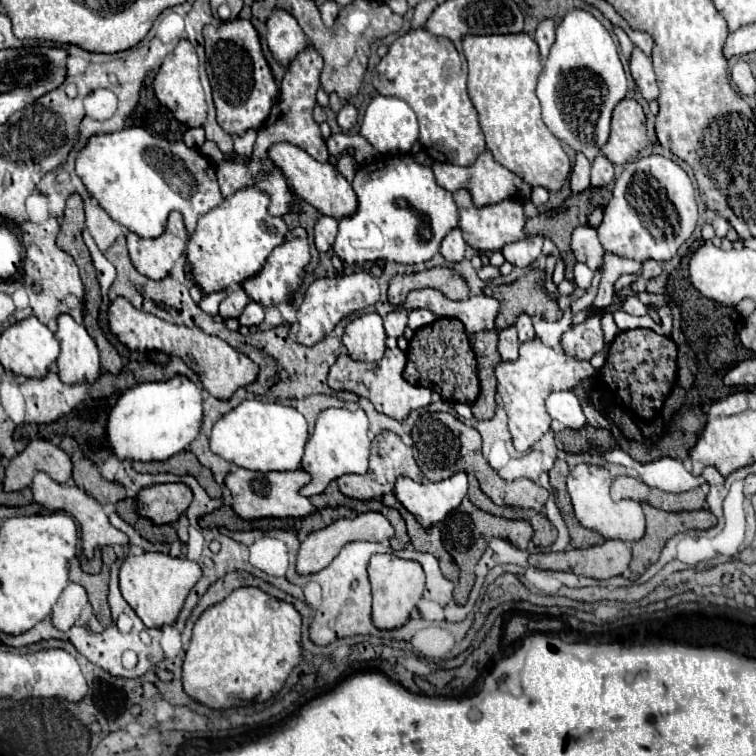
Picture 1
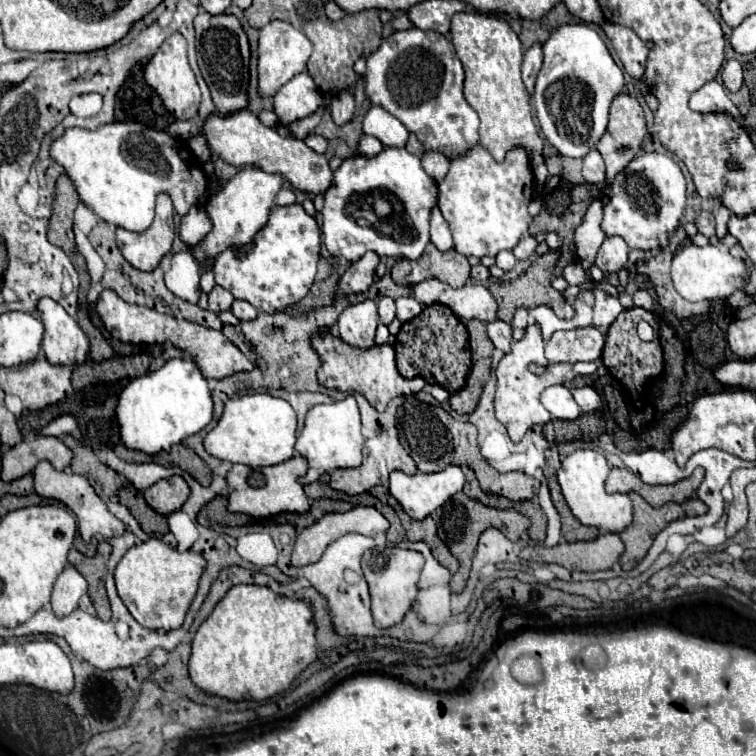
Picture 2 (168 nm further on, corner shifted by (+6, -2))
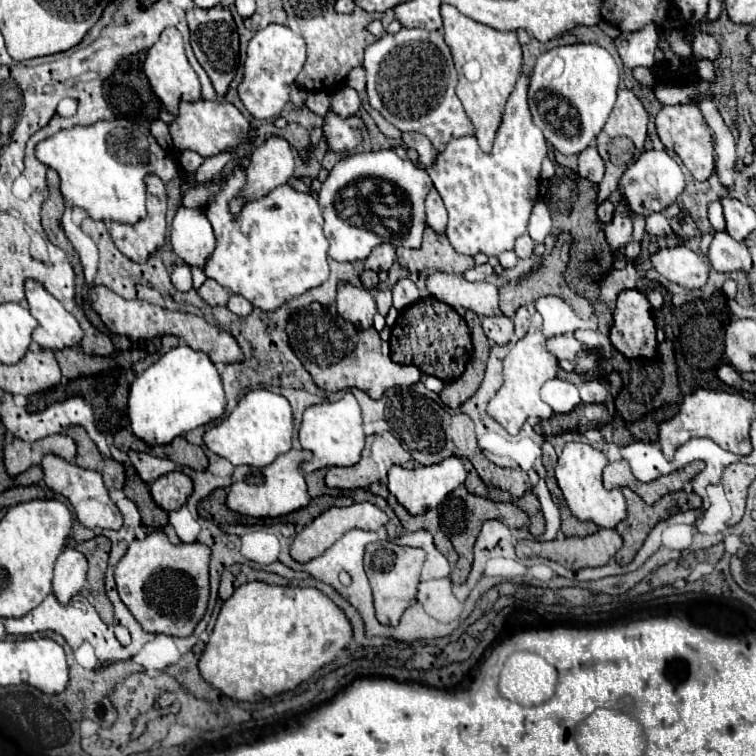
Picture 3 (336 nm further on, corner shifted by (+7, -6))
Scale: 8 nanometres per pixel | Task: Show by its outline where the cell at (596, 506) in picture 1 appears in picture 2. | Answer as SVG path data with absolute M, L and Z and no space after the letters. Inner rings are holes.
M578 449L570 453L558 469L558 483L566 497L568 507L582 525L592 525L602 533L622 533L632 523L632 503L626 493L606 493L604 481L610 473L610 465L600 451Z

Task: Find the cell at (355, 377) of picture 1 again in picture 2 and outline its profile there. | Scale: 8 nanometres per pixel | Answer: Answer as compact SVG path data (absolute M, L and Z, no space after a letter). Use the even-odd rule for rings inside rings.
M322 327L322 329L318 329L318 333L314 333L312 347L320 357L320 367L318 367L318 383L320 385L338 389L338 391L358 391L378 411L384 411L386 403L390 399L394 399L398 395L418 393L426 385L426 381L422 377L414 377L414 379L400 377L400 373L396 369L394 349L388 343L374 345L370 349L356 349L356 347L344 343L340 337L332 335L328 327Z

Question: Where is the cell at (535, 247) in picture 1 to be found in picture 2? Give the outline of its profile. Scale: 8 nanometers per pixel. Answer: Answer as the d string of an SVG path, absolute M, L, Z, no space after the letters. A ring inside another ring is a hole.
M524 235L522 239L520 239L520 243L512 249L512 253L514 253L514 257L516 259L528 259L534 251L536 251L536 239L532 237L532 235Z

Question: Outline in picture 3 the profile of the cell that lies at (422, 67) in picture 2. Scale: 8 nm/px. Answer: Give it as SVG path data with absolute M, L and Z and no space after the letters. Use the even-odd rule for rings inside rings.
M403 27L399 33L385 35L369 45L363 67L367 71L369 105L397 129L429 137L437 151L443 151L453 137L475 135L475 127L455 95L459 75L443 33Z

